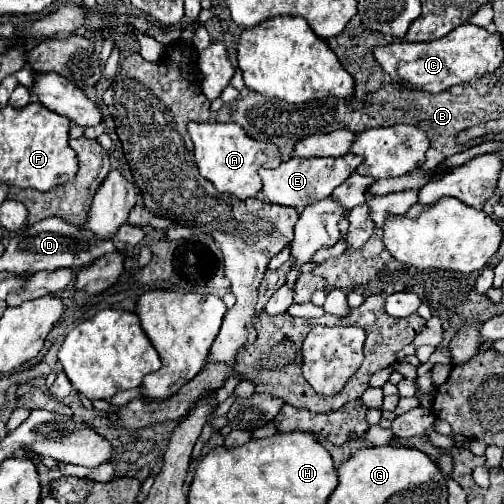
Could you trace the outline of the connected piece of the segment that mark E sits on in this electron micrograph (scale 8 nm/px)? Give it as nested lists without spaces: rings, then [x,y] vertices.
[[[354,153],[344,155],[344,157],[314,157],[314,159],[300,159],[292,157],[284,163],[280,163],[276,169],[260,169],[260,177],[264,181],[264,197],[270,203],[276,205],[286,205],[286,207],[296,207],[304,209],[320,199],[326,199],[332,195],[332,191],[342,185],[362,163],[362,159]]]

